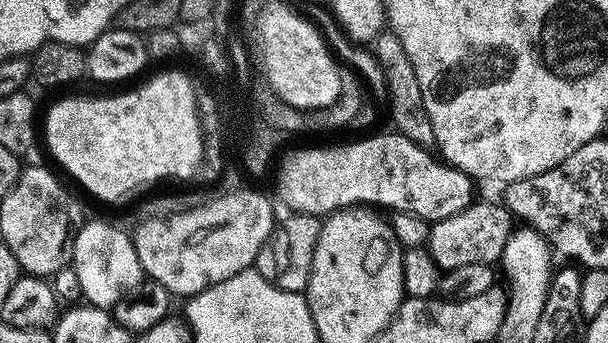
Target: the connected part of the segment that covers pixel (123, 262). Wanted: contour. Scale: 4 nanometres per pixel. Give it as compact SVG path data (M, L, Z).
M93 219L90 223L84 222L76 232L73 240L73 258L71 266L77 271L79 283L82 285L83 296L92 306L112 309L123 296L132 291L134 287L142 282L143 272L139 257L136 253L136 246L133 244L130 232L120 231L101 219Z

